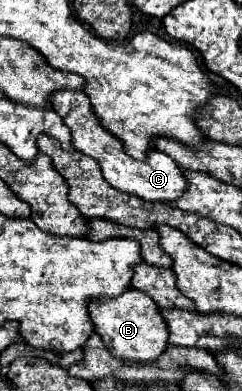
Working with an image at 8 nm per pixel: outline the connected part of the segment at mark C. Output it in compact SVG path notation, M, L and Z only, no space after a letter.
M57 90L53 92L53 96L49 98L53 110L63 118L63 122L69 126L71 130L71 142L73 148L83 152L85 156L91 156L93 160L97 160L103 178L121 192L129 192L135 194L143 200L151 200L151 202L173 202L177 200L183 192L185 192L185 178L179 172L179 166L163 152L159 152L157 148L149 150L147 160L135 160L129 158L121 146L121 142L109 134L105 128L99 126L95 114L91 112L91 102L87 98L87 94L83 90Z

